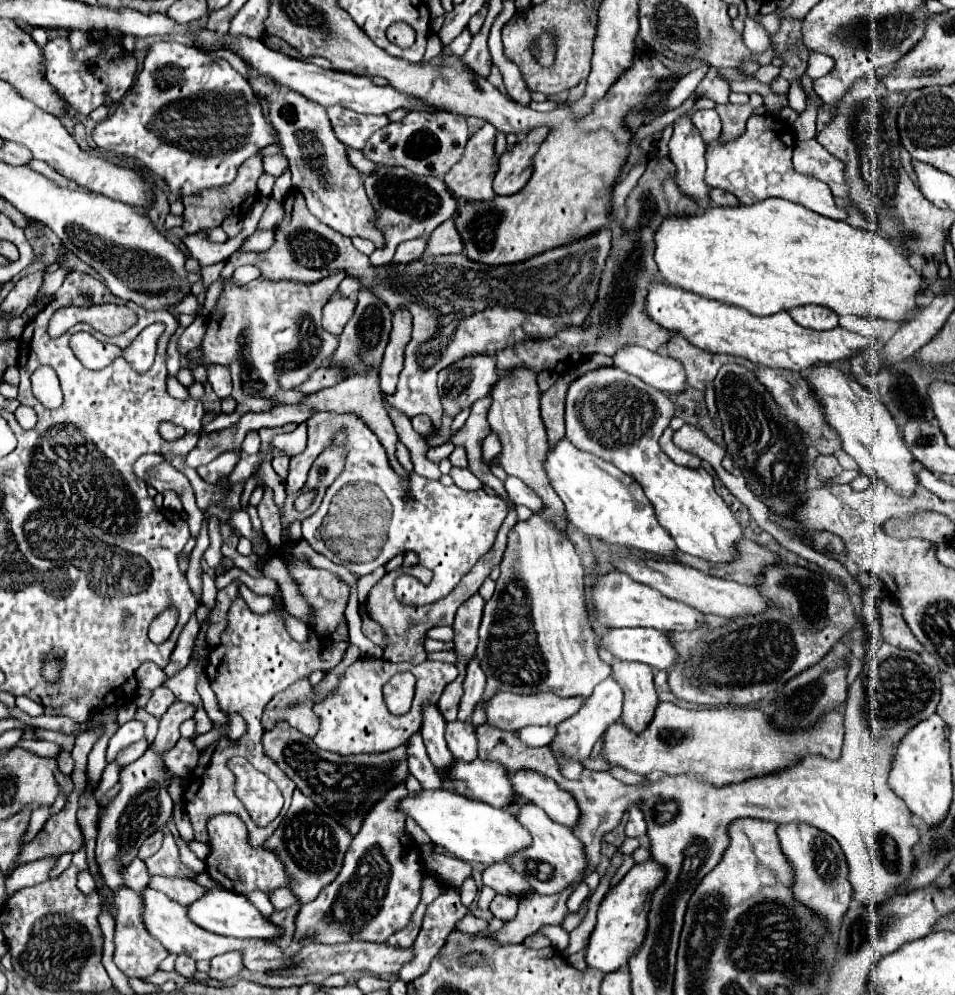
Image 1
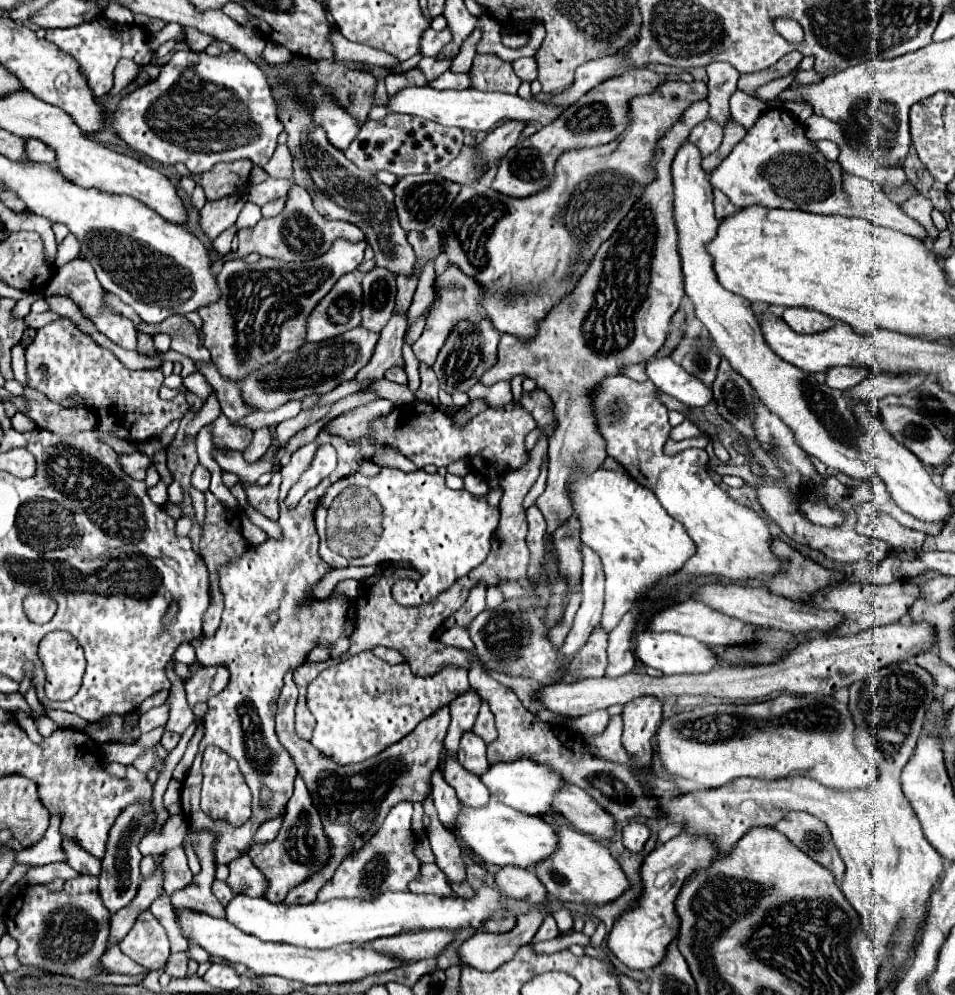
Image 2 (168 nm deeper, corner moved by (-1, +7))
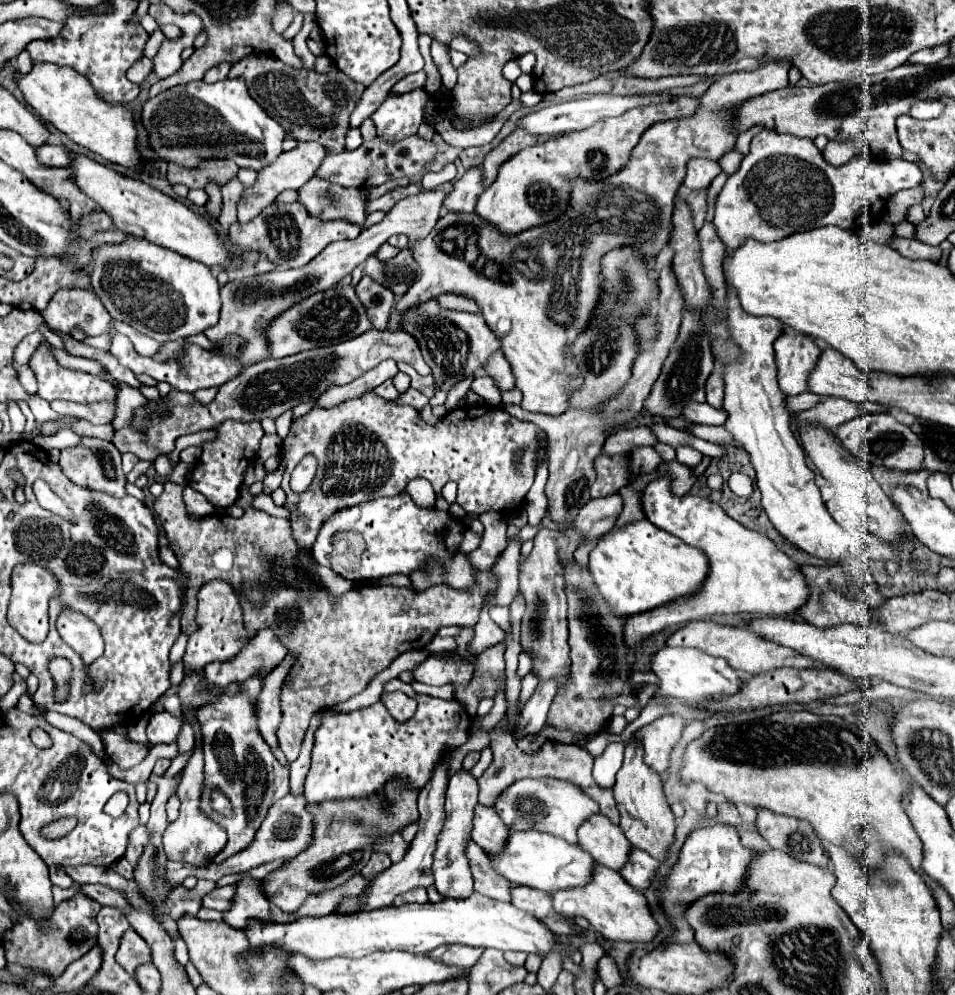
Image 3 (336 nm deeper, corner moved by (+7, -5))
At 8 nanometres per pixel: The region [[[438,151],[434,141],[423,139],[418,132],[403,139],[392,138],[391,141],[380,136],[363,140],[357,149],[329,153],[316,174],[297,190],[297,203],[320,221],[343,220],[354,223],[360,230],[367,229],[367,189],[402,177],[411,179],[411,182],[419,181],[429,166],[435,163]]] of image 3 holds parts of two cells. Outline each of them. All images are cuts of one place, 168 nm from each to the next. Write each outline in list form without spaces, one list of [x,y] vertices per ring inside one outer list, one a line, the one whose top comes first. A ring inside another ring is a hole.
[[[418,132],[403,139],[392,138],[391,141],[376,136],[369,141],[363,140],[357,149],[329,153],[320,168],[317,168],[315,175],[340,186],[362,190],[372,189],[386,181],[402,177],[417,182],[424,176],[429,166],[435,163],[438,151],[438,145],[434,141],[423,139]]]
[[[314,175],[297,190],[297,203],[320,221],[343,220],[367,229],[367,190],[344,187]]]

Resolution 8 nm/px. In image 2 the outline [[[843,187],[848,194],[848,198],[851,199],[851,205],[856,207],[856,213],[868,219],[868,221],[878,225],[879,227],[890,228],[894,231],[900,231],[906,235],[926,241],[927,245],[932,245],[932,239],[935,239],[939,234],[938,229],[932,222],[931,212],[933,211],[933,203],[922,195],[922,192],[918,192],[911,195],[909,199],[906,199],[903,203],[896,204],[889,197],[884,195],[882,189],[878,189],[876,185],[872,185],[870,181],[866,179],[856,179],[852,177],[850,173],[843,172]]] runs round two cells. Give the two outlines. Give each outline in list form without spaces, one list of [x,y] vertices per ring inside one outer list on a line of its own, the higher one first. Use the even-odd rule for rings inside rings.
[[[843,172],[843,187],[860,217],[879,227],[900,231],[921,241],[931,239],[923,225],[903,213],[899,204],[888,199],[884,191],[870,181],[856,179],[850,173]]]
[[[918,192],[911,195],[911,197],[906,199],[903,203],[899,203],[899,207],[908,217],[915,219],[924,226],[924,229],[926,229],[927,233],[931,236],[931,239],[927,240],[926,244],[932,245],[932,239],[935,239],[939,234],[931,217],[933,203],[929,201],[925,195],[922,195],[922,192]]]

